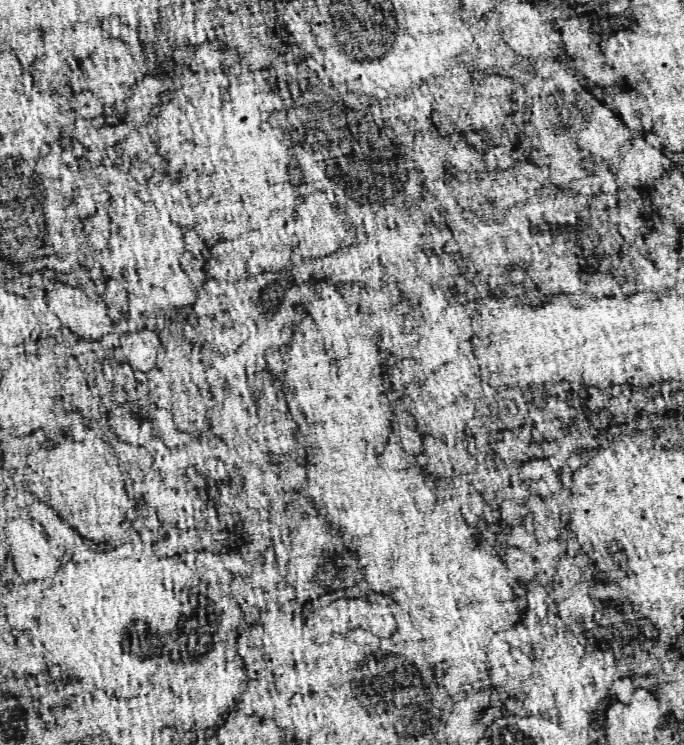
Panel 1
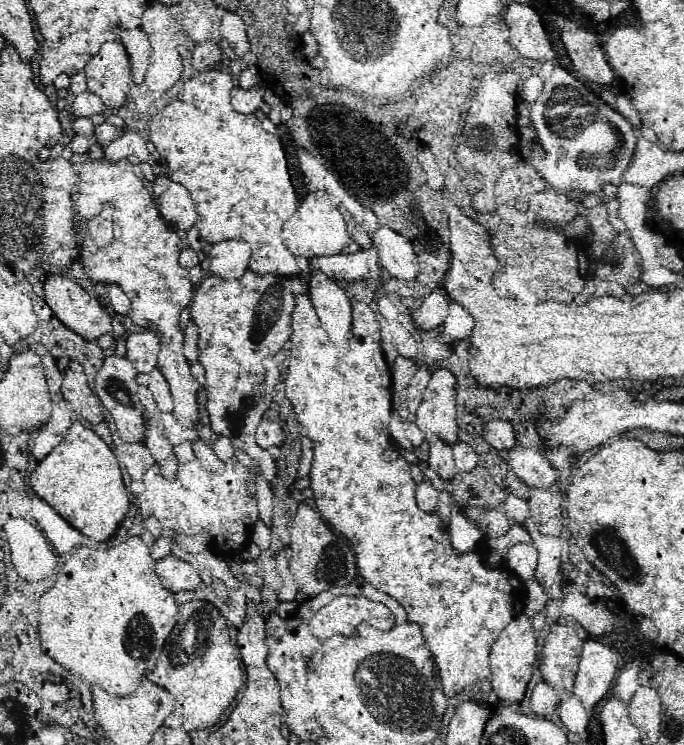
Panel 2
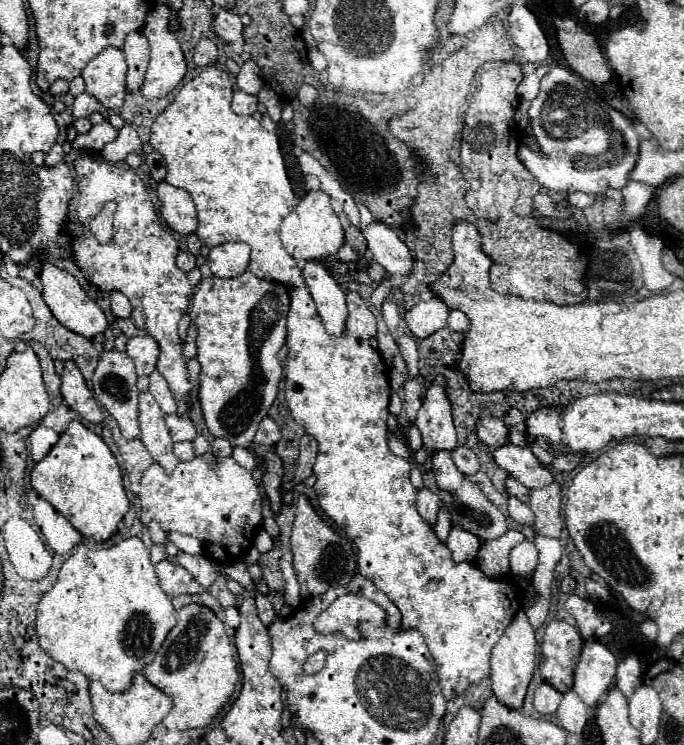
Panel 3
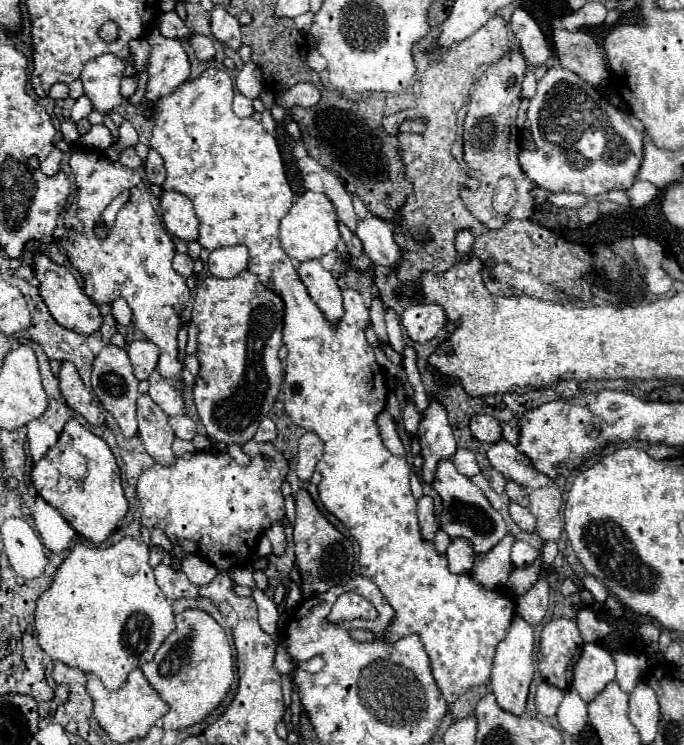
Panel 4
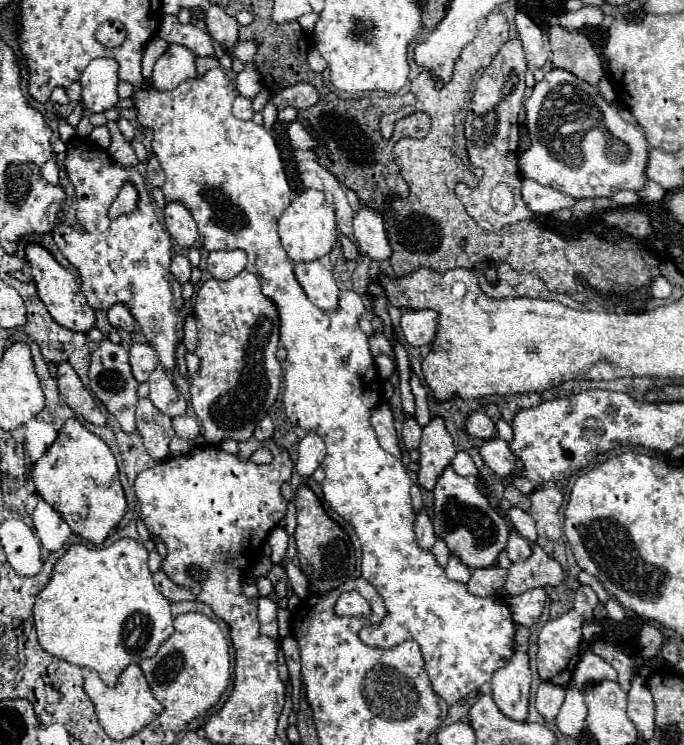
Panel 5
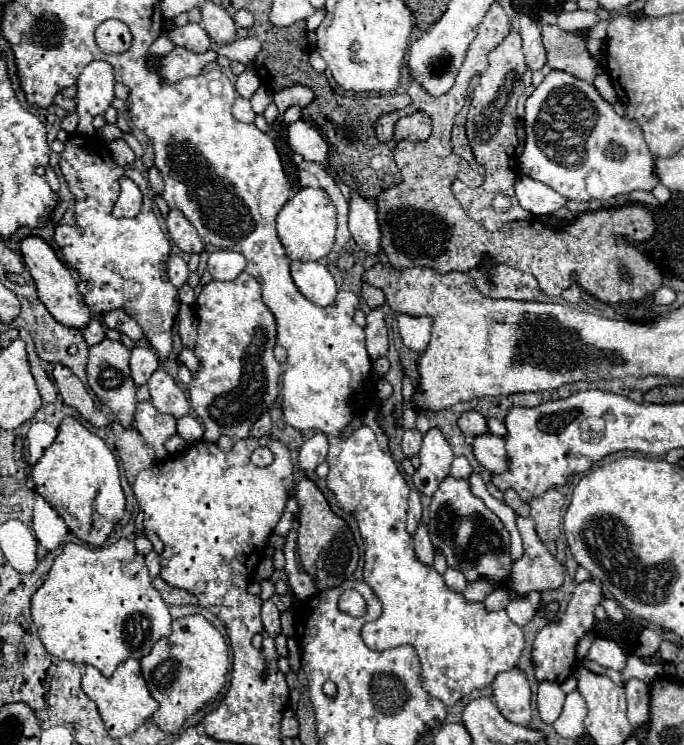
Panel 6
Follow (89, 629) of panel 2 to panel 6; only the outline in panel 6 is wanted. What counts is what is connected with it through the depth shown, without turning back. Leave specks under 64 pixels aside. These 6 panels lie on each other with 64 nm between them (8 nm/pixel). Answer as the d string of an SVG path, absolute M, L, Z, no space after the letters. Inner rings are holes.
M126 538L114 542L108 548L88 548L68 542L64 552L56 556L46 582L32 596L32 620L38 628L44 648L52 656L74 664L90 664L104 676L112 676L118 664L128 658L144 658L152 650L154 642L166 638L172 632L168 606L160 592L152 586L144 556L138 554L134 542Z

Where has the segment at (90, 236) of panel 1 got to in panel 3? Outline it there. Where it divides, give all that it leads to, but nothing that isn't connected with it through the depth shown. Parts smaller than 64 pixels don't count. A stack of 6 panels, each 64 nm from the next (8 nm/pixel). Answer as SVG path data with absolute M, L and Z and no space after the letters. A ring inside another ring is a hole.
M108 202L102 212L90 222L90 232L94 234L94 238L98 242L110 242L112 240L112 216L114 216L114 210L116 210L116 202Z

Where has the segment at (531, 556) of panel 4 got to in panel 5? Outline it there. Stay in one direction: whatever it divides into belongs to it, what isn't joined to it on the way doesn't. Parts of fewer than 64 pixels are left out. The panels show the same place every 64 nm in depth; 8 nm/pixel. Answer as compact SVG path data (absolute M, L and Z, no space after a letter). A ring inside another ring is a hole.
M516 532L510 534L508 538L508 556L512 562L520 562L520 560L526 560L530 554L532 554L532 548L528 544L528 540L524 540L522 536L518 536Z

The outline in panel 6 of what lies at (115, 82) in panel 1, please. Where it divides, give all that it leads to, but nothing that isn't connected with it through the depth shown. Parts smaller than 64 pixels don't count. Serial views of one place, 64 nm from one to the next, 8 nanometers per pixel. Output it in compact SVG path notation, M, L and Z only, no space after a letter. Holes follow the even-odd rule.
M104 60L90 62L78 82L78 96L76 96L76 114L80 118L76 132L84 136L92 136L96 130L92 126L92 118L96 114L104 114L106 108L114 100L114 72L112 66Z

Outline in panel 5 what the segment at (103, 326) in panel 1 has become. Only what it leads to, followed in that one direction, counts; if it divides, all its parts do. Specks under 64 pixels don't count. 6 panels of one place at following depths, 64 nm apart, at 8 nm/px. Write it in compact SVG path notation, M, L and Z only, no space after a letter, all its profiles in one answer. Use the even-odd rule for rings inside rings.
M30 244L26 248L26 256L28 256L28 262L32 266L32 278L36 282L38 296L40 296L40 300L44 300L50 316L64 328L72 328L74 332L88 334L96 324L96 314L88 306L86 296L82 294L76 278L66 268L62 268L46 248L42 248L38 244Z

